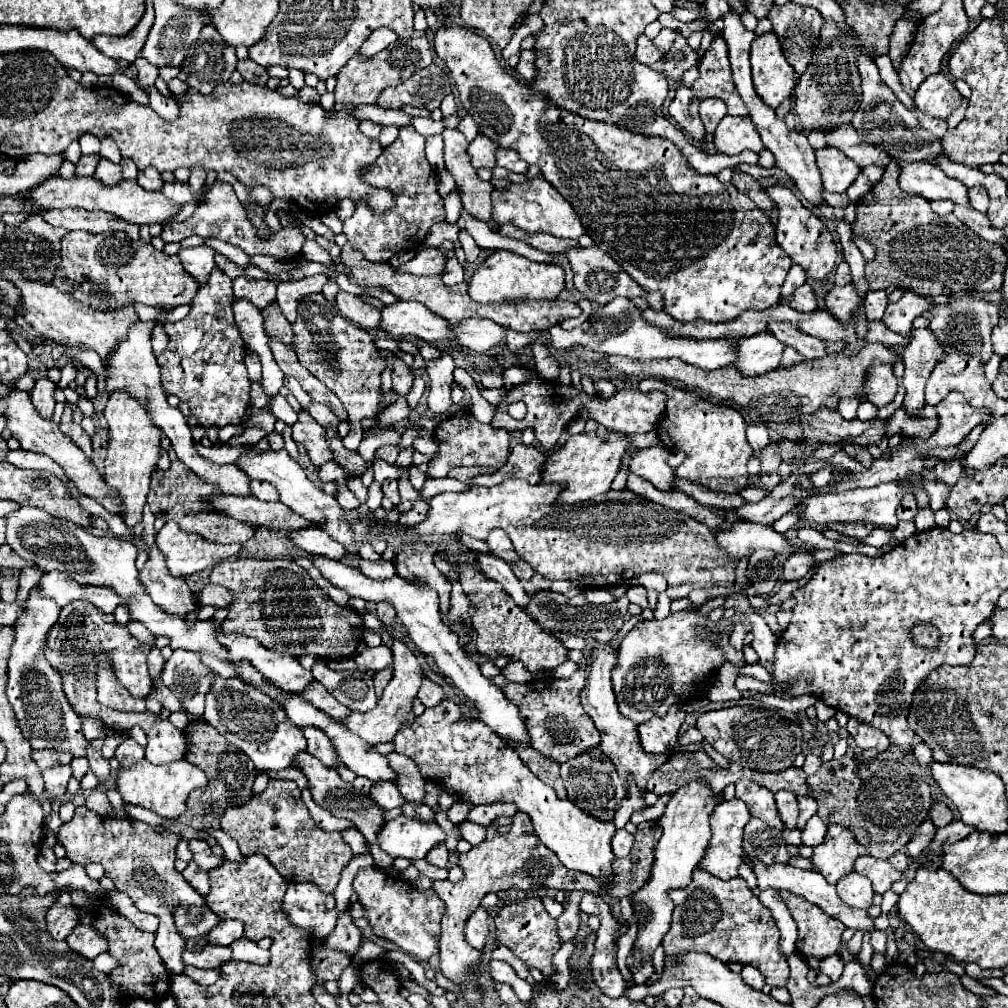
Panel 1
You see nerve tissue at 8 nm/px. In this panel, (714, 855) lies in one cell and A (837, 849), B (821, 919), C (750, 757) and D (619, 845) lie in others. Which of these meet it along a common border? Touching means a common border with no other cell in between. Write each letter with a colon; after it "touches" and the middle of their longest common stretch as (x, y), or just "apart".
A: apart
B: apart
C: apart
D: apart

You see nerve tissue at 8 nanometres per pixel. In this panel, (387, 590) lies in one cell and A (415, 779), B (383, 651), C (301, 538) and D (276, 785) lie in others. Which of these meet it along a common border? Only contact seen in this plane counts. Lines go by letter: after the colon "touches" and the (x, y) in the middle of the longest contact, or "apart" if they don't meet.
A: apart
B: apart
C: touches (325, 556)
D: apart

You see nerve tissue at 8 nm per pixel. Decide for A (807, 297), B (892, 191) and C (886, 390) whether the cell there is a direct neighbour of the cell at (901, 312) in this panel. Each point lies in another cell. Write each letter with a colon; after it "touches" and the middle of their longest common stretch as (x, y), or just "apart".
A: apart
B: touches (918, 292)
C: apart

